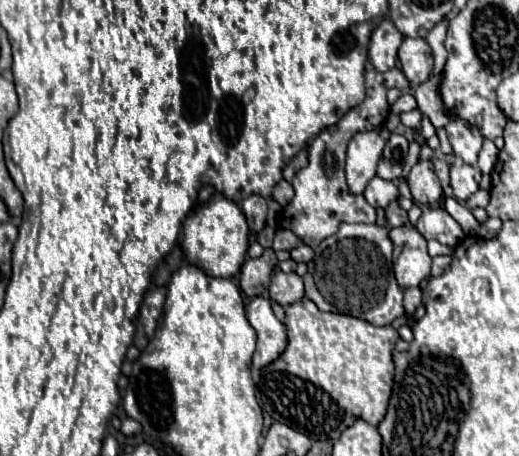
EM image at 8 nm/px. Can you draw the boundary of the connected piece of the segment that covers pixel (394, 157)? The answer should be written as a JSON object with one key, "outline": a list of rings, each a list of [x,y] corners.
{"outline":[[[392,133],[386,141],[386,147],[384,147],[384,153],[378,161],[378,177],[382,179],[388,179],[388,181],[398,181],[400,175],[402,175],[402,165],[404,165],[404,159],[408,155],[408,141],[406,137],[398,135],[398,133]]]}

